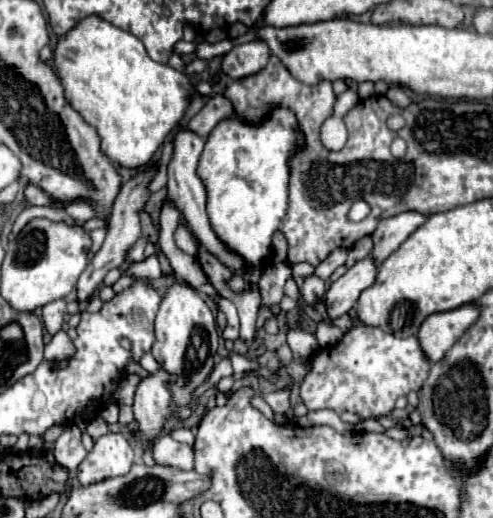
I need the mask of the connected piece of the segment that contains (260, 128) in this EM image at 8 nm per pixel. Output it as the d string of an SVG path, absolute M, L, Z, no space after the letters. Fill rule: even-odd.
M275 106L259 122L241 120L237 114L221 120L211 130L199 160L197 174L207 186L207 214L211 218L211 226L215 226L215 232L219 234L219 238L223 238L223 242L227 242L227 246L231 246L231 250L247 258L249 268L243 272L243 276L253 282L253 290L243 294L231 292L225 284L225 280L233 276L231 270L219 266L219 262L215 262L215 258L211 258L211 254L207 254L205 250L201 250L197 258L219 294L233 300L233 304L237 306L241 318L241 338L245 342L251 342L257 332L255 320L261 306L257 280L263 268L263 260L269 256L271 236L279 228L289 208L289 160L301 148L305 148L305 136L301 132L297 116L285 106Z

